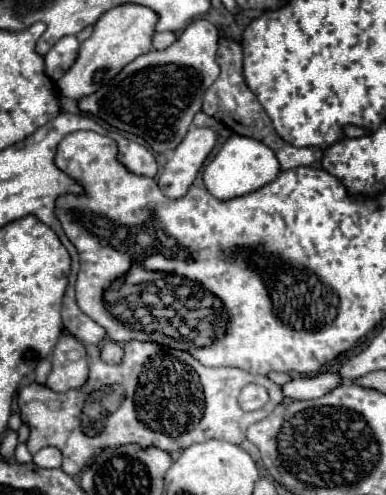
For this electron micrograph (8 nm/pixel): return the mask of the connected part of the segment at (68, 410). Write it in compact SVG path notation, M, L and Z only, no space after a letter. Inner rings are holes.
M129 341L123 345L123 349L125 349L125 359L119 365L109 365L101 359L91 363L89 379L81 389L55 393L47 385L31 381L29 385L25 385L17 391L21 421L31 431L29 441L27 441L27 449L33 455L43 447L53 445L53 447L61 449L61 453L63 453L63 471L67 475L75 475L95 455L95 449L101 449L101 447L117 447L117 445L127 445L127 443L139 443L141 447L153 445L153 447L159 447L165 451L177 451L177 449L185 449L193 443L201 443L207 439L225 439L229 443L239 445L245 439L247 427L251 423L265 419L279 403L283 403L281 387L263 375L253 375L253 373L237 369L237 367L205 367L191 353L171 349L165 345L157 345L153 341ZM249 383L263 385L269 391L269 403L263 409L259 409L257 413L245 413L245 411L241 411L241 407L237 403L239 391ZM101 387L103 387L105 395L111 391L113 409L107 411L107 405L105 405L107 401L103 401L103 409L97 407L97 427L91 427L91 425L87 427L83 421L85 403Z

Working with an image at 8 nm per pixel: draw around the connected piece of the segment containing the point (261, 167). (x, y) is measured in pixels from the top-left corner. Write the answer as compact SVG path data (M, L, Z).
M231 135L219 149L219 153L211 159L211 163L205 167L203 183L209 189L209 193L213 193L213 197L229 201L261 189L269 181L275 181L277 173L279 173L279 161L265 143L243 135Z

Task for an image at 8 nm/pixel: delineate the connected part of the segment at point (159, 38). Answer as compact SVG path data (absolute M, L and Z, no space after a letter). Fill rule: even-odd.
M163 31L163 33L155 33L153 35L153 49L165 49L175 41L175 35L171 31Z

